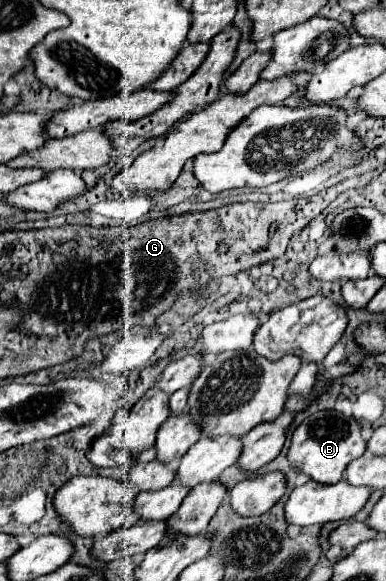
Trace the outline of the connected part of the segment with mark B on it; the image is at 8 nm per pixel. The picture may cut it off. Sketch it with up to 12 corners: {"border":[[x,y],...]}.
{"border":[[321,410],[293,432],[289,460],[335,484],[367,442],[353,416]]}

